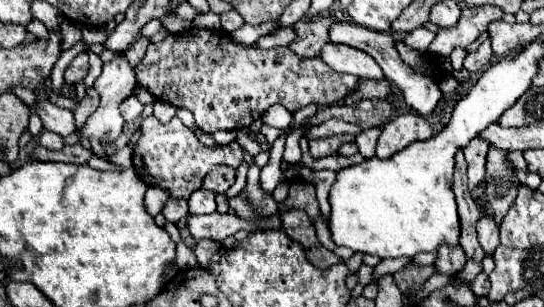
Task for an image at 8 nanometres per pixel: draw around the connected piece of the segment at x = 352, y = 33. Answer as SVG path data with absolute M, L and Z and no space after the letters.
M334 21L332 27L330 27L330 41L332 43L342 43L342 45L350 45L350 47L356 47L360 51L366 51L368 55L372 55L378 65L380 65L382 71L384 71L384 77L390 79L392 83L396 83L400 87L400 91L404 93L404 101L416 109L422 117L430 117L436 109L436 105L440 103L442 99L442 91L438 89L438 83L434 83L430 77L426 77L422 71L416 71L412 69L410 65L406 65L398 51L396 51L396 41L390 33L376 33L372 29L364 29L362 25L356 25L356 23L342 23L342 21Z

